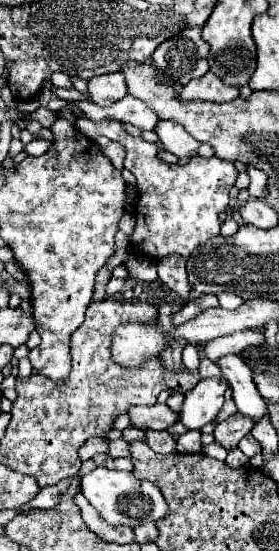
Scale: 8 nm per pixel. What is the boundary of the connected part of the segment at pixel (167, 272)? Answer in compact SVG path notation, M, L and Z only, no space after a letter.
M166 257L158 261L158 277L170 289L174 289L184 301L190 297L190 284L186 271L186 261L178 261L178 257Z

